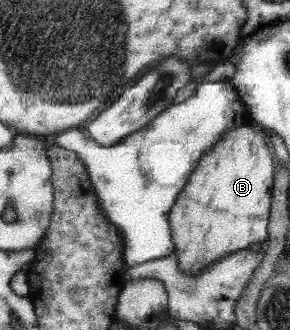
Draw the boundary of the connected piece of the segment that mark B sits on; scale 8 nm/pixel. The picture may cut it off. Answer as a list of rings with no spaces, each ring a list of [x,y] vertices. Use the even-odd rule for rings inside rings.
[[[249,118],[240,127],[227,131],[223,139],[203,155],[169,214],[178,272],[194,277],[231,253],[247,250],[250,243],[262,243],[267,239],[272,171],[272,155],[264,145],[264,129]]]

